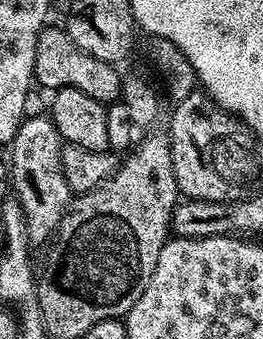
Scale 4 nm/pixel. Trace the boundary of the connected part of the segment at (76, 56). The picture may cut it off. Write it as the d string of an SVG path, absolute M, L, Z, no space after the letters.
M45 26L36 38L34 49L34 69L32 74L37 84L59 89L69 87L86 93L86 97L94 97L94 101L105 105L115 103L122 95L122 75L116 72L113 64L102 61L98 57L90 57L90 53L82 53L74 41L70 41L67 30L63 26Z

